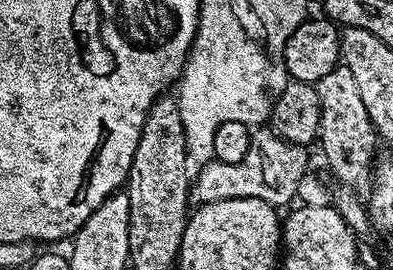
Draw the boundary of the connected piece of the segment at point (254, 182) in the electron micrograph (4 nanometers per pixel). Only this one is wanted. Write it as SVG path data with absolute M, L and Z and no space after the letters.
M260 126L251 134L250 149L242 161L225 163L216 160L221 185L219 195L222 199L253 197L274 207L282 207L297 196L302 177L308 174L308 148L302 144L291 144L280 139L268 126Z

